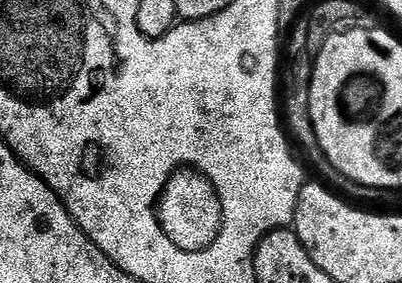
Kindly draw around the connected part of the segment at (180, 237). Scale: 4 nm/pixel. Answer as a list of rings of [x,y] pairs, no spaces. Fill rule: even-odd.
[[[192,167],[178,169],[165,184],[161,198],[157,200],[157,218],[161,230],[179,247],[188,253],[198,253],[215,243],[221,234],[221,200],[208,177]]]

